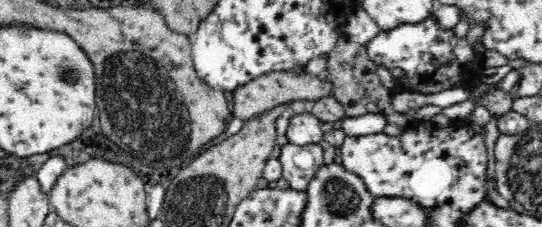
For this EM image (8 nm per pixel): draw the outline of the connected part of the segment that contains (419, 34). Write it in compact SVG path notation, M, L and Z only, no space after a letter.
M432 16L421 24L401 24L388 31L380 29L379 34L366 44L366 49L376 65L385 65L388 69L398 66L405 71L409 93L431 94L459 88L469 78L481 82L485 73L480 67L484 46L480 42L469 44L466 39L455 39L452 29L443 32Z

